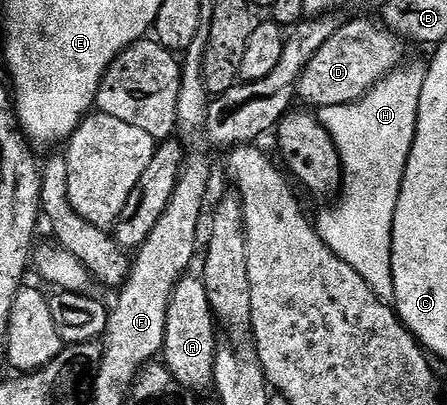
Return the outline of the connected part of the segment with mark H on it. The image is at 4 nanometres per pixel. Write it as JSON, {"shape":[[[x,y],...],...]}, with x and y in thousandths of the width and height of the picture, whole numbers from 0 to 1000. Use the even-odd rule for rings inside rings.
{"shape":[[[917,156],[864,185],[805,249],[779,259],[743,259],[723,264],[709,277],[711,296],[734,319],[752,368],[761,378],[765,400],[765,467],[754,484],[749,511],[729,511],[707,531],[711,583],[850,733],[850,743],[868,751],[881,746],[881,696],[877,694],[877,575],[881,573],[881,538],[886,536],[886,496],[895,486],[895,467],[904,447],[904,427],[913,407],[917,370],[931,338],[935,306],[935,272],[940,269],[940,220],[949,220],[955,158]]]}

